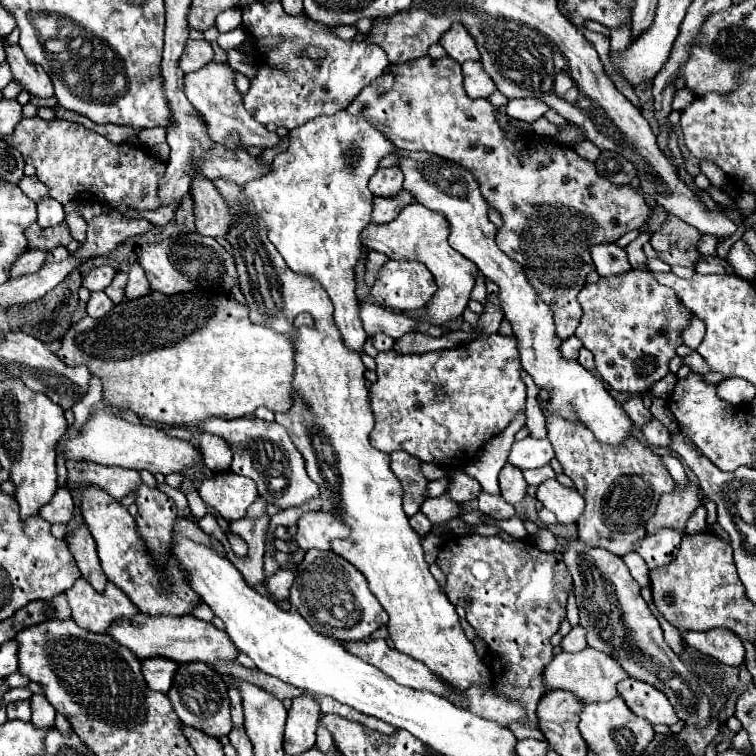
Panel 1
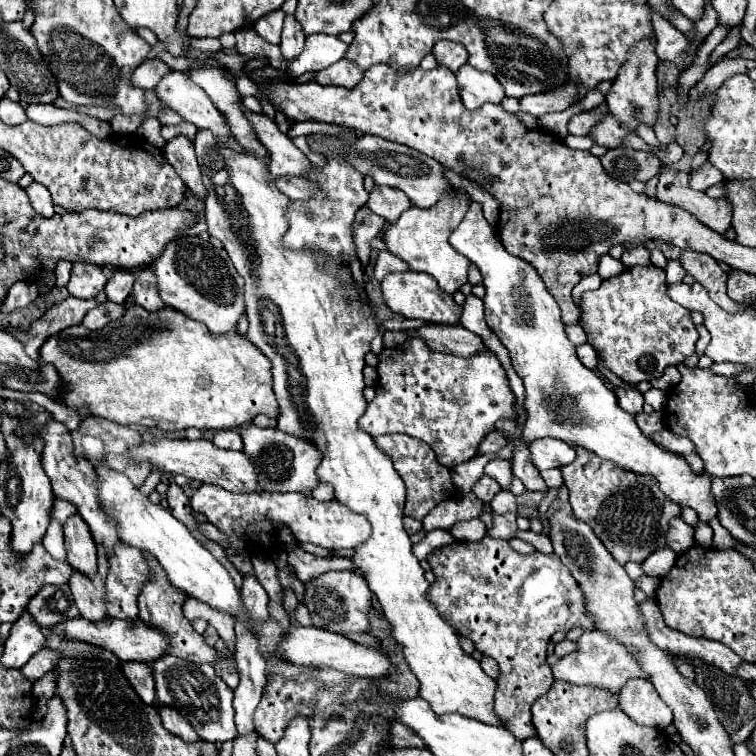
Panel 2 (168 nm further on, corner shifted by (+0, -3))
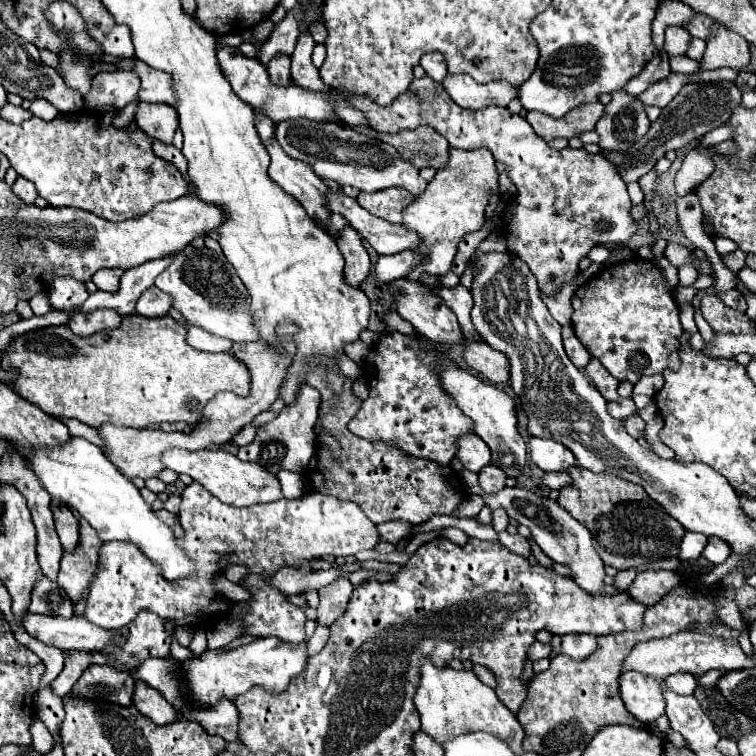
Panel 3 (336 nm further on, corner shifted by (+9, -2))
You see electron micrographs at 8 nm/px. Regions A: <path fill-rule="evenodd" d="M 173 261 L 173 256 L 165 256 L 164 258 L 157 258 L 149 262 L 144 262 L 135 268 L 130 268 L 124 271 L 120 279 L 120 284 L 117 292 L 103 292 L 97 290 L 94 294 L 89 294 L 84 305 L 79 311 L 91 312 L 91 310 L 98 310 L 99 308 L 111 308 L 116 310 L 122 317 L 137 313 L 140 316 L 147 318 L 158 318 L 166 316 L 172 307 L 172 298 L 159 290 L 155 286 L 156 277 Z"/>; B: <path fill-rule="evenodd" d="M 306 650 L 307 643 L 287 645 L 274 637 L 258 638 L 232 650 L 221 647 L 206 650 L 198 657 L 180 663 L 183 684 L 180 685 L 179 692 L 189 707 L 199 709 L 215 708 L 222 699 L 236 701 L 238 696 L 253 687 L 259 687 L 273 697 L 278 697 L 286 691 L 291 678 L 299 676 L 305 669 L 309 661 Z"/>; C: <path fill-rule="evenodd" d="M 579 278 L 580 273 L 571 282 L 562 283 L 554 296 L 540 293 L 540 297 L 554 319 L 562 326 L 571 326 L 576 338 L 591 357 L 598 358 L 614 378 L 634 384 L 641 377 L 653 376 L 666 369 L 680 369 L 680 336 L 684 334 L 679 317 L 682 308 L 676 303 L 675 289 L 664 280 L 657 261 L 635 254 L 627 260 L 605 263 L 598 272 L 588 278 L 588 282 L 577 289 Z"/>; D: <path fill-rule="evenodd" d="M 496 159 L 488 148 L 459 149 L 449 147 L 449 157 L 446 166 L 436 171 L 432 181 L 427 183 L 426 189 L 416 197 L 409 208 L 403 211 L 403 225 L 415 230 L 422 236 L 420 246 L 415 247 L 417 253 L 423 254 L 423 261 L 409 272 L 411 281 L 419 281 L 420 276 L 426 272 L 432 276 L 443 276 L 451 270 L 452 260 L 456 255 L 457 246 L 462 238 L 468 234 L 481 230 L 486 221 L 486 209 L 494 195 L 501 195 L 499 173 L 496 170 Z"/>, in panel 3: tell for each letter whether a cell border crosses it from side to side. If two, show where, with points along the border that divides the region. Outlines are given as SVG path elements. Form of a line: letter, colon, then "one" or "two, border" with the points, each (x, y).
A: two, border (154, 285), (148, 287), (137, 298), (134, 304), (135, 312)
B: one
C: two, border (577, 289), (570, 299), (572, 306), (571, 325)
D: one

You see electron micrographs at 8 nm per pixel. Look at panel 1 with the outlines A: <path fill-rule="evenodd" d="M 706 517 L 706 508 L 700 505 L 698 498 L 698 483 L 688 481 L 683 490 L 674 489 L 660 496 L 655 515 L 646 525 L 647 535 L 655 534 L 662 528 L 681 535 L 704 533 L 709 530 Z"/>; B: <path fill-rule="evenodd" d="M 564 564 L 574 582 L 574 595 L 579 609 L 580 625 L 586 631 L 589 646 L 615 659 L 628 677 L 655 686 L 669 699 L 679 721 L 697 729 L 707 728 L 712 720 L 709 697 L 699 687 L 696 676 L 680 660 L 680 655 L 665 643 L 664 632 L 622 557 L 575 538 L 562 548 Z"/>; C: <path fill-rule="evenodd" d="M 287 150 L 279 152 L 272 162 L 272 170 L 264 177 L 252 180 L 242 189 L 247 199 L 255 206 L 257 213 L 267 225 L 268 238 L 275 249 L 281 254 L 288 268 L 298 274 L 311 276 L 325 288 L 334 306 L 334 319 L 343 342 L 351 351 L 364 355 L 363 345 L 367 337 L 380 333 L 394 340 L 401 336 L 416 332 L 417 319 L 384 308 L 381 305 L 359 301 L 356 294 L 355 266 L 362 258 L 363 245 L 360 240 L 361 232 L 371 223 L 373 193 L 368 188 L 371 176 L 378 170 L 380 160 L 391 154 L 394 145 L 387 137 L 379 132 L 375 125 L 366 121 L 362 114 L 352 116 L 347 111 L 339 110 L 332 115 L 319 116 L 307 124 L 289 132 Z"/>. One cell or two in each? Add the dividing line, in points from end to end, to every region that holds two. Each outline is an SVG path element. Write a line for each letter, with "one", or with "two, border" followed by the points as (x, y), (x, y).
A: two, border (700, 505), (686, 522), (686, 533)
B: one
C: two, border (360, 301), (359, 318), (367, 335)

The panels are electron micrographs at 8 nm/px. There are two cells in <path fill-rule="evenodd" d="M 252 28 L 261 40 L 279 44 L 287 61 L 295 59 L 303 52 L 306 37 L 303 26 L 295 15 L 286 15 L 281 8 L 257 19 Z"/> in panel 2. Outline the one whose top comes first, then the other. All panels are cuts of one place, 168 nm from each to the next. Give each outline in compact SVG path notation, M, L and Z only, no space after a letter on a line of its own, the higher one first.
M279 8L277 11L271 11L267 15L263 15L252 25L253 30L261 40L272 44L280 43L280 35L286 17L285 11Z
M286 15L278 43L285 60L291 61L303 52L305 37L303 26L295 15Z

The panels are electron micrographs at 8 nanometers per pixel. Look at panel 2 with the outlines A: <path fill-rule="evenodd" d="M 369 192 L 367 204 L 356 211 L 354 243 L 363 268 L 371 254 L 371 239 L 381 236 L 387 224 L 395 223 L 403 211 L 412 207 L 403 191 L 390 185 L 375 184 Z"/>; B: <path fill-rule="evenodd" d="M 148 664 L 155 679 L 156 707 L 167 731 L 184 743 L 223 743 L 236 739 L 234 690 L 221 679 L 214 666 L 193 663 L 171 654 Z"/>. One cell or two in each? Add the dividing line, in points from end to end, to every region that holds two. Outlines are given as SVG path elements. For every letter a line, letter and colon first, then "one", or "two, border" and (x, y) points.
A: two, border (366, 206), (382, 216), (388, 223)
B: two, border (157, 703), (174, 708), (203, 741)

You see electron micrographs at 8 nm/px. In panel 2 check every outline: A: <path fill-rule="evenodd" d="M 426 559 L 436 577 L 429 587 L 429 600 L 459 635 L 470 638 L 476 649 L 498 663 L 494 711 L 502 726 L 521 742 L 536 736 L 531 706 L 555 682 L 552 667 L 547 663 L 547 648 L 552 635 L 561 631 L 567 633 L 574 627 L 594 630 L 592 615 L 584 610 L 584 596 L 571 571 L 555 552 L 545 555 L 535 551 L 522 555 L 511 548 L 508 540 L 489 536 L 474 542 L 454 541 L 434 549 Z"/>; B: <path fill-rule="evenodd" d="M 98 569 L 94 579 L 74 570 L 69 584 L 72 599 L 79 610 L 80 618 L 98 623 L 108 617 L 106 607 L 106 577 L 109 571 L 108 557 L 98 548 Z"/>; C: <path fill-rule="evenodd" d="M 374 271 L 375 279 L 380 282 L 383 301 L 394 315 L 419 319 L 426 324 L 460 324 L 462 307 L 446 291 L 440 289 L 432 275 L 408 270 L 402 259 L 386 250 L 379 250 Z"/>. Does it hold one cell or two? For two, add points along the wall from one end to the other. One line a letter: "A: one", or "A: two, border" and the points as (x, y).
A: one
B: one
C: two, border (407, 270), (391, 272), (380, 282)

